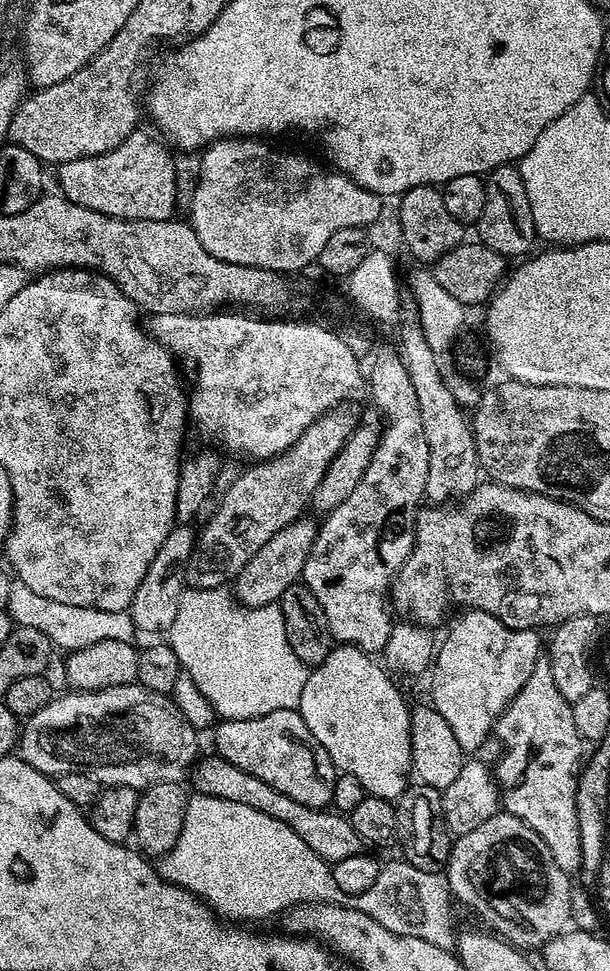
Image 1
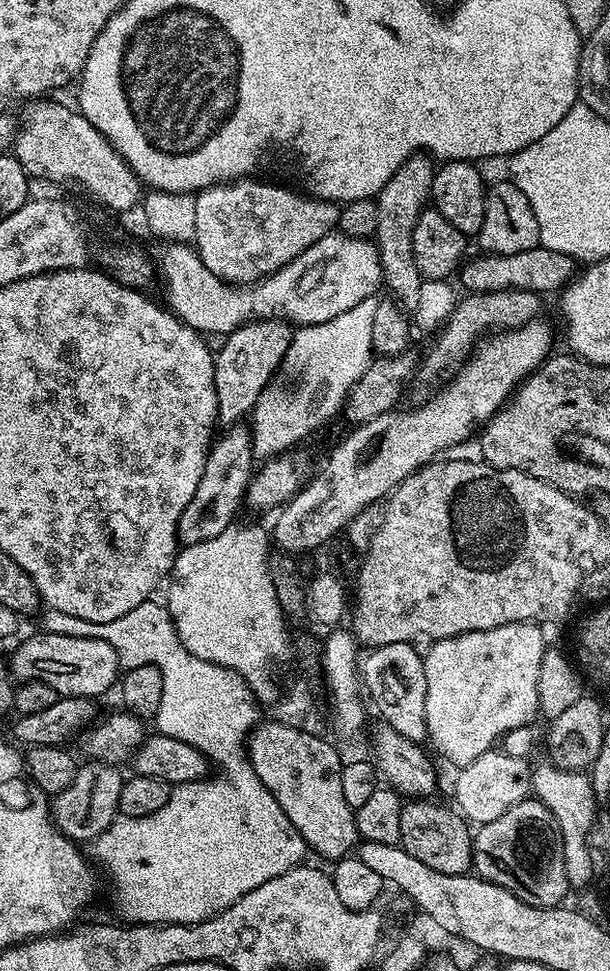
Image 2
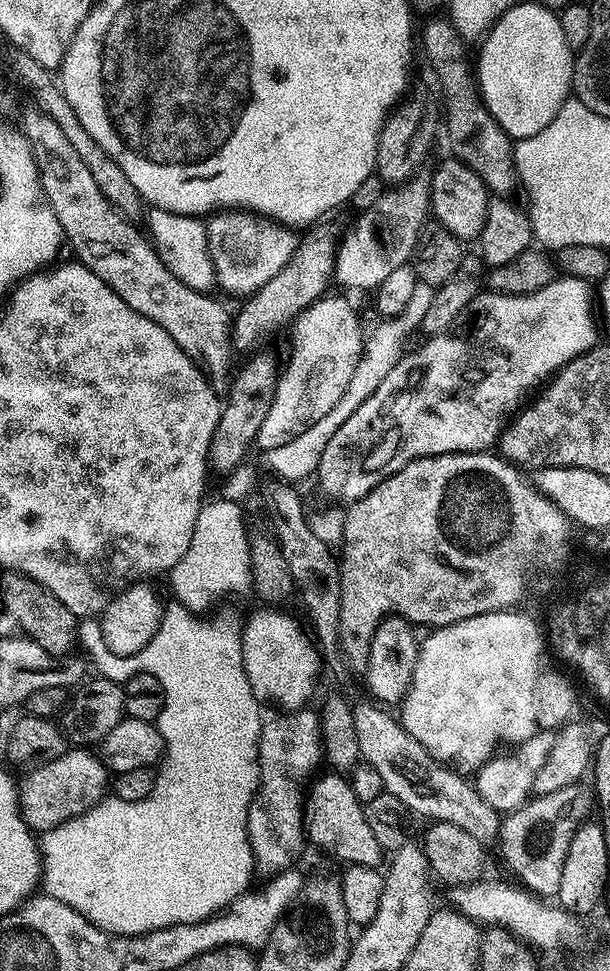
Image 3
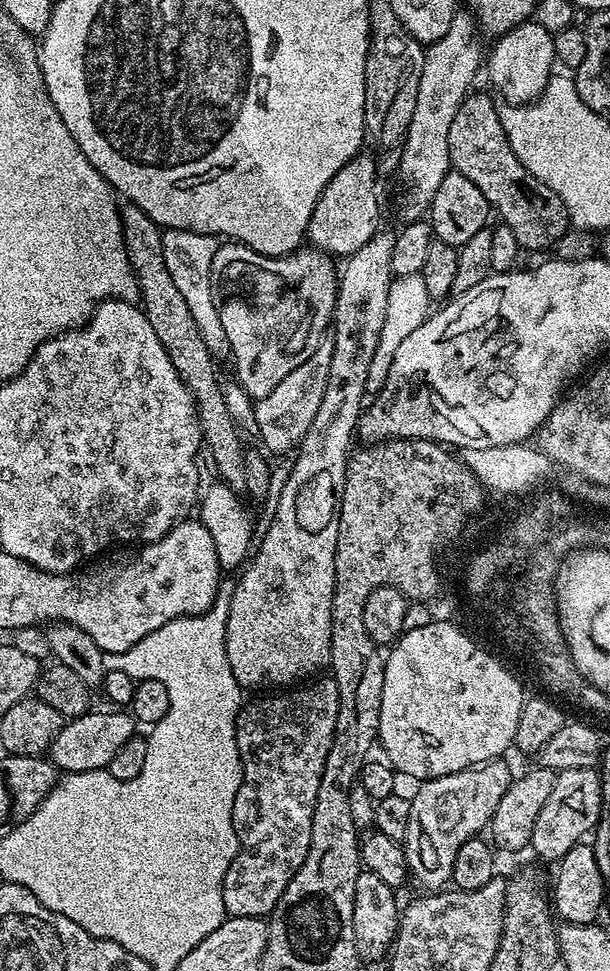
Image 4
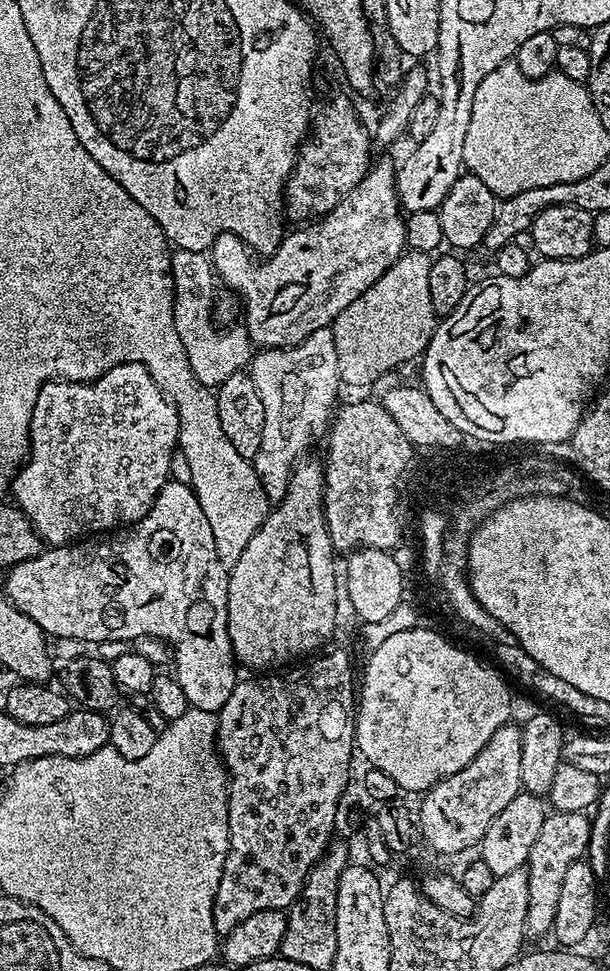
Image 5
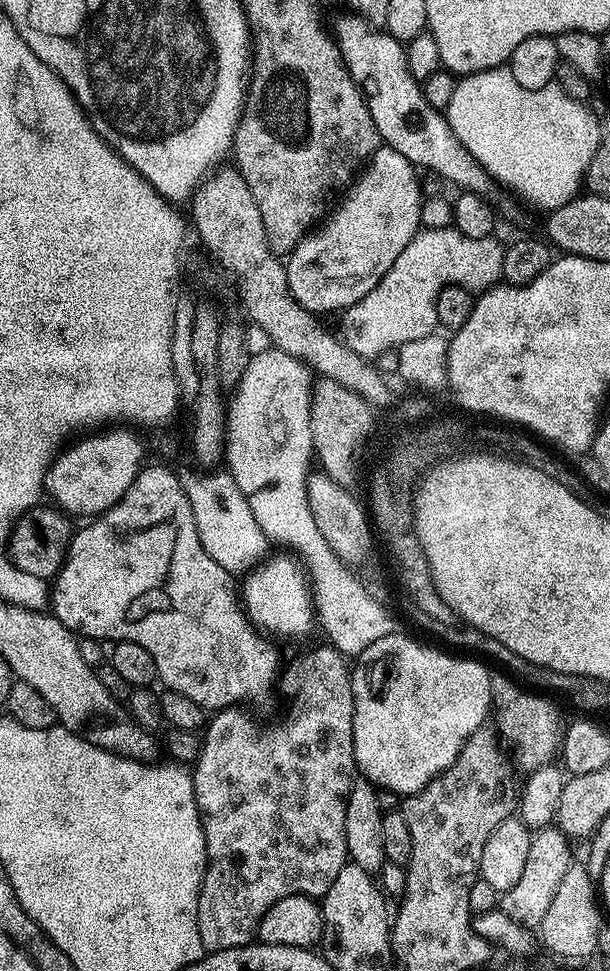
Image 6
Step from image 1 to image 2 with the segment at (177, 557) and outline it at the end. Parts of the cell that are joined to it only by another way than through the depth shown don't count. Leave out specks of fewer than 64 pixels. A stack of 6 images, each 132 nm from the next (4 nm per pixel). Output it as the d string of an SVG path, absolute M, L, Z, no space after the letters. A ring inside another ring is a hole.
M241 422L223 429L224 433L213 439L208 450L206 466L202 470L202 479L198 481L198 490L190 498L190 506L182 510L182 518L176 531L177 541L181 545L194 542L206 542L214 534L222 534L237 519L236 511L245 503L248 483L252 480L254 457L252 455L252 430L247 423Z

